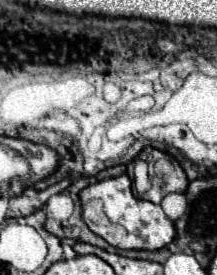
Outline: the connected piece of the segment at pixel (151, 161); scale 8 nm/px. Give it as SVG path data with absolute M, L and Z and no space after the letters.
M148 147L138 155L138 159L148 163L148 175L152 181L152 189L140 195L146 201L152 201L158 205L168 193L184 193L188 189L188 177L184 169L168 153Z

